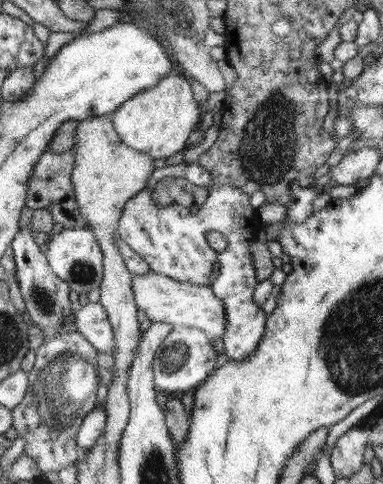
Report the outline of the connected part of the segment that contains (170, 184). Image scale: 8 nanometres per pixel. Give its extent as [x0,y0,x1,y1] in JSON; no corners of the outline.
[117,162,267,361]

